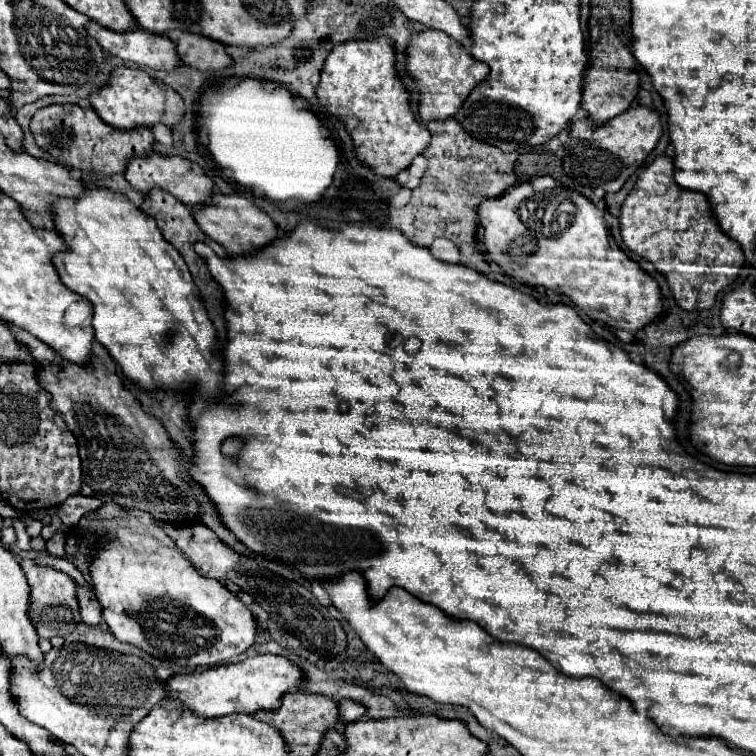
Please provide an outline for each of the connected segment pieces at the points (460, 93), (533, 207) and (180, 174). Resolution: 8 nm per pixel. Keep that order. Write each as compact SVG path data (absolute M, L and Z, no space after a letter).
M424 29L412 37L408 47L408 71L420 85L422 99L418 113L422 121L450 119L466 101L468 93L488 77L488 65L474 59L458 41L434 29Z
M532 177L516 185L510 193L484 201L478 207L480 227L478 237L482 251L502 267L502 271L514 277L518 283L542 285L556 293L564 293L580 307L590 319L604 321L611 329L636 333L648 323L656 321L662 313L664 295L656 279L644 271L636 261L628 259L612 237L612 229L604 225L604 213L576 189L568 189L552 177Z
M156 151L152 155L148 155L148 157L134 157L128 163L124 177L142 195L148 195L154 187L158 187L162 191L172 193L178 201L182 201L184 205L194 207L194 209L202 207L212 197L214 187L216 187L216 183L202 171L200 165L196 165L192 161L186 161L182 157L164 157L164 155L156 153Z

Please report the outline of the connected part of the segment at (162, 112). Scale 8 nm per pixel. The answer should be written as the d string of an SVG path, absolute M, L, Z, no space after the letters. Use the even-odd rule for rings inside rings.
M116 69L110 83L94 93L90 97L90 103L108 125L124 131L132 131L136 127L152 127L156 123L164 123L172 129L184 119L184 99L172 87L154 81L140 69Z

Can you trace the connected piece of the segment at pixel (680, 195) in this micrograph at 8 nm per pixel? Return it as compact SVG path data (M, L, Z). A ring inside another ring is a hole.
M656 157L638 177L620 209L622 239L628 249L652 261L666 275L672 295L686 311L710 309L716 295L728 287L744 265L744 251L730 239L710 211L708 199L698 191L682 189L674 181L674 157Z

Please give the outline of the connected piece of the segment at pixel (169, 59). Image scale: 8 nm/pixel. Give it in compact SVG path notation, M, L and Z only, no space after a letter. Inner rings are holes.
M90 23L88 33L104 47L106 53L120 57L122 61L166 73L180 67L180 59L176 57L176 45L166 35L148 33L142 27L136 27L128 33L114 33L98 23Z

